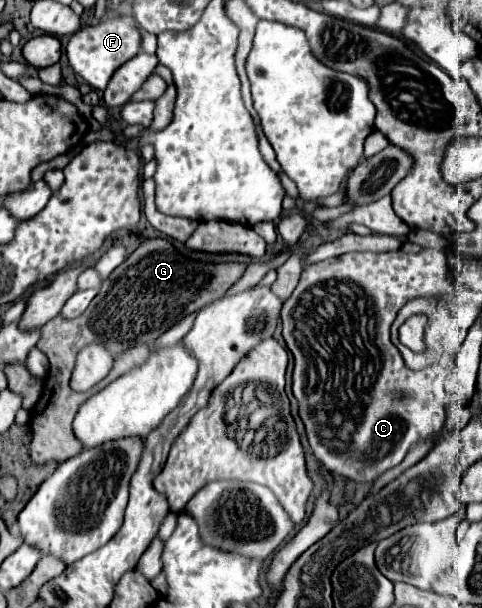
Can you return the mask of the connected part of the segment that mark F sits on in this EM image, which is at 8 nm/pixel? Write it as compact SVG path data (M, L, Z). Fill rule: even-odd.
M104 19L96 27L80 29L76 35L70 37L70 43L66 47L66 55L70 61L70 67L76 75L80 75L90 87L104 91L108 79L112 73L126 63L130 57L134 57L140 51L140 29L136 27L134 19Z

